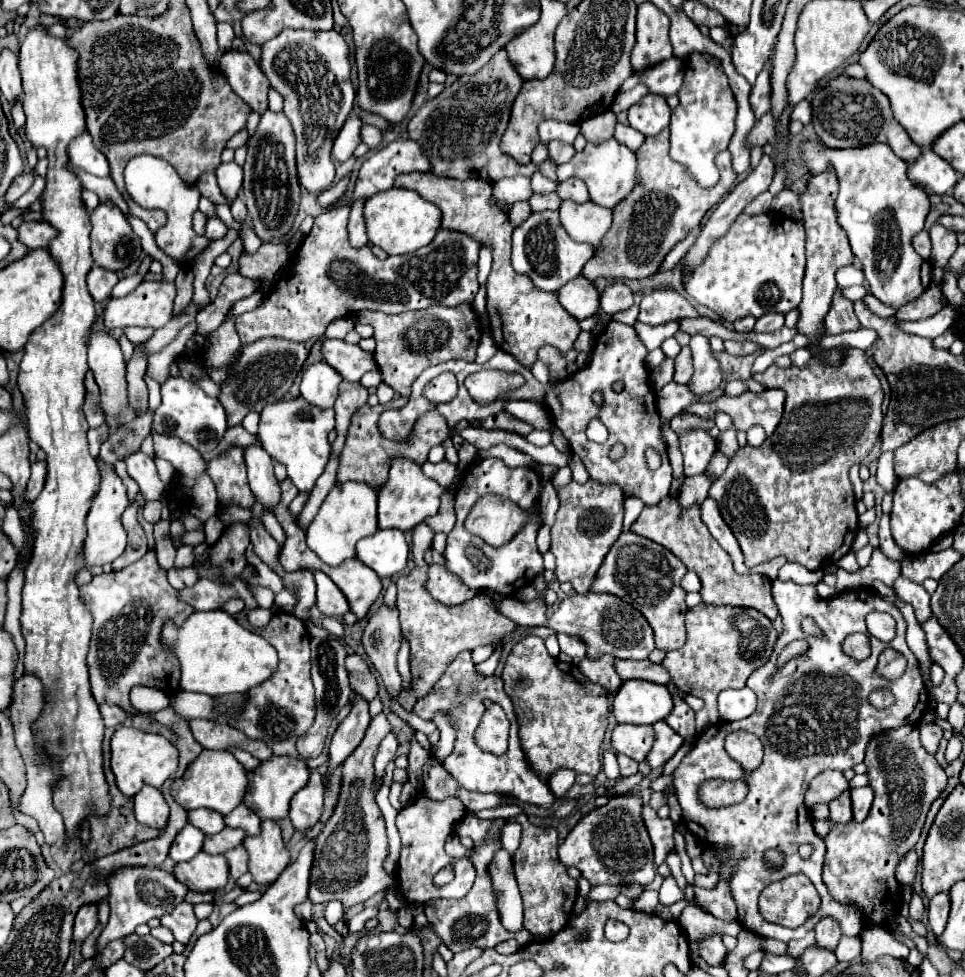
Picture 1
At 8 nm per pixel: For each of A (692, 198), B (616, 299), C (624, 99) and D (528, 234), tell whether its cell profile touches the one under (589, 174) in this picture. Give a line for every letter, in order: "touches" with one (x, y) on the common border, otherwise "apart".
A: touches (635, 182)
B: apart
C: apart
D: apart

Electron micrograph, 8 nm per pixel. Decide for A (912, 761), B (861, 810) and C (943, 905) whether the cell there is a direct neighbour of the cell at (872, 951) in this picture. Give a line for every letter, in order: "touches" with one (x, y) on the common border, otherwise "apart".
A: touches (877, 925)
B: apart
C: apart

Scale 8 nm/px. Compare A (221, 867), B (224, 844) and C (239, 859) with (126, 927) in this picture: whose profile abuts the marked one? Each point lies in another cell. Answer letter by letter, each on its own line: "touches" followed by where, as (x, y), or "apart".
A: touches (180, 881)
B: apart
C: apart

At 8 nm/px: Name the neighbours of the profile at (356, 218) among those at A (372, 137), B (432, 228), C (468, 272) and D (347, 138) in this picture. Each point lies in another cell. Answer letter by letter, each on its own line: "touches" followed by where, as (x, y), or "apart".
A: apart
B: touches (365, 222)
C: touches (347, 231)
D: apart

